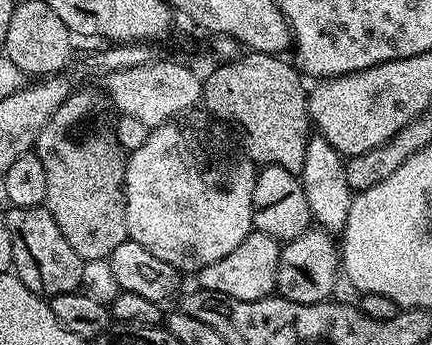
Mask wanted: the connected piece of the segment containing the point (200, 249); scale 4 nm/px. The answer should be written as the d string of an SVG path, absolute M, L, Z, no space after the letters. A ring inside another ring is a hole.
M174 123L151 128L143 146L136 147L136 151L126 158L126 232L129 240L140 243L140 247L148 247L152 255L164 259L164 263L172 263L172 267L183 274L197 274L199 269L208 267L208 263L224 259L224 255L236 251L236 247L244 243L254 224L252 187L256 169L253 164L245 164L234 166L234 179L230 182L234 197L214 193L214 189L210 189L210 185L206 185L206 181L194 173L194 165L190 165L190 157L186 157L186 145L182 145L182 137L174 133Z

